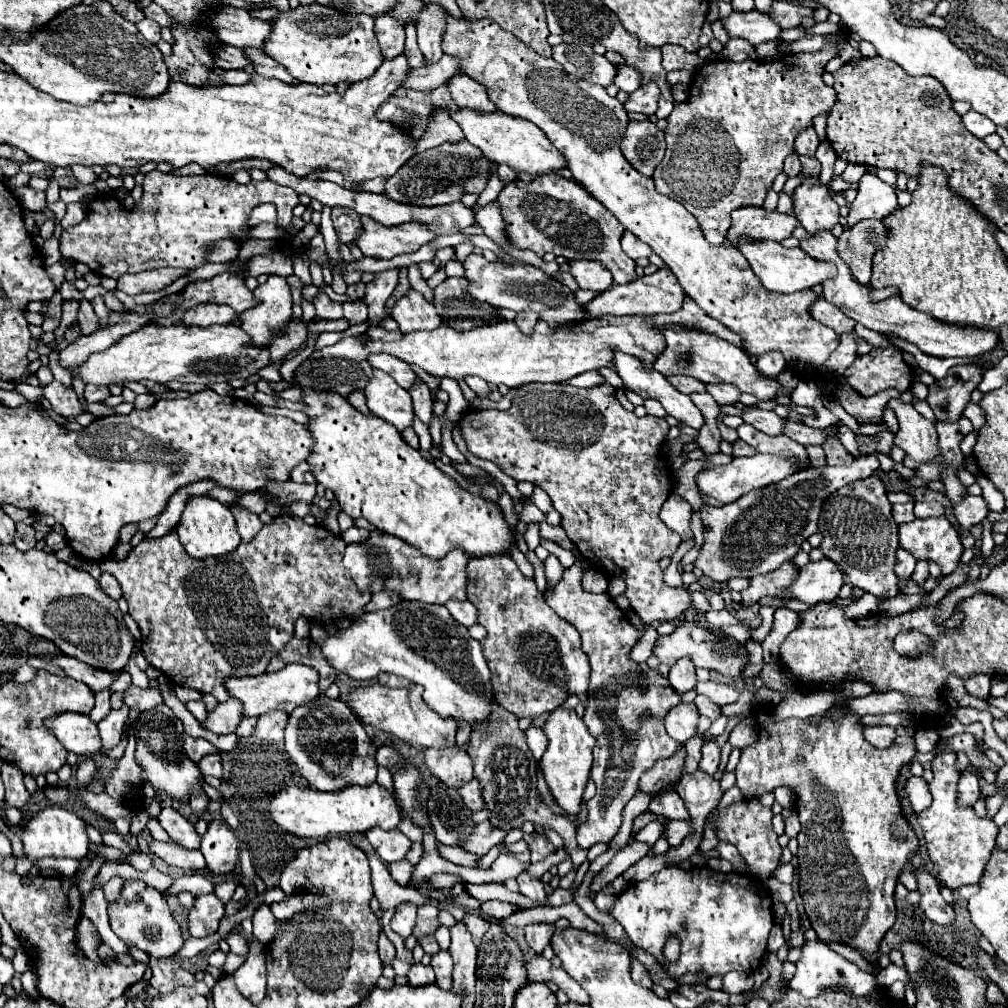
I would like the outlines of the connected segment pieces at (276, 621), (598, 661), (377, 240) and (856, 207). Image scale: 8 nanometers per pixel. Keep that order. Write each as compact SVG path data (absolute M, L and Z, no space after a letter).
M278 516L274 524L264 526L250 544L242 542L232 556L190 560L178 534L168 532L156 540L142 540L124 560L102 560L100 568L120 582L122 594L130 606L128 614L142 630L142 652L146 660L178 686L228 700L230 696L226 688L222 688L222 680L230 676L264 674L270 658L294 636L294 622L300 616L310 622L316 618L322 626L332 626L342 618L364 614L364 606L370 602L372 594L354 588L352 604L352 578L342 566L344 548L346 542L324 526L308 526L302 518Z
M586 560L576 562L564 570L560 582L548 592L546 604L566 622L570 622L582 638L582 650L590 658L590 690L584 724L596 738L594 766L590 778L596 784L596 796L586 802L588 818L578 826L578 848L592 848L598 842L610 844L622 824L622 810L636 794L640 774L652 768L654 762L674 756L680 748L664 728L666 714L682 702L668 678L658 670L648 668L646 662L634 662L630 652L642 638L638 628L630 624L628 614L608 594L590 594L582 590L582 574Z
M360 216L362 234L356 238L356 246L364 256L390 260L398 254L416 252L420 246L432 242L436 236L422 224L384 226L376 220Z
M864 174L858 184L858 196L848 210L844 228L852 228L854 224L866 218L882 220L896 208L898 208L898 202L896 202L894 188L888 184L882 184L882 180L878 180L874 174Z

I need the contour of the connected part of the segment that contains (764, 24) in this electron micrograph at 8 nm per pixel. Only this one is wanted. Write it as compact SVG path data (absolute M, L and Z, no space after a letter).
M732 10L732 14L726 20L722 20L722 26L726 28L730 38L746 38L752 46L770 40L776 42L780 36L780 28L758 10L750 12Z

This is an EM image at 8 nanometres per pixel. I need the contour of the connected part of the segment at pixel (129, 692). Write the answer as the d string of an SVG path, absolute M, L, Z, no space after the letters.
M128 686L124 692L124 704L128 708L138 708L138 710L150 710L158 704L162 704L162 696L156 688L138 688L138 686Z

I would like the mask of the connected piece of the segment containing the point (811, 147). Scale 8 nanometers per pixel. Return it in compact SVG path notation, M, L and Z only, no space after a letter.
M808 126L806 132L802 132L802 136L796 138L796 152L804 154L804 156L814 156L818 144L820 144L820 140L814 132L814 126Z

